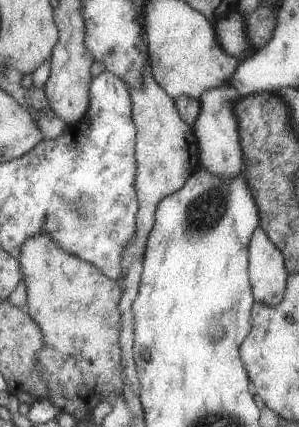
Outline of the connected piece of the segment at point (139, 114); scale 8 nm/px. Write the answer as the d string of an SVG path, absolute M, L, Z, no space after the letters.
M151 66L144 68L141 88L128 87L128 93L131 95L132 121L136 125L136 176L132 183L136 189L139 212L136 213L136 236L124 248L125 274L117 280L118 284L125 277L131 262L139 256L141 247L147 244L148 232L155 224L156 206L165 196L180 189L200 162L192 127L183 121L173 99L152 77Z

